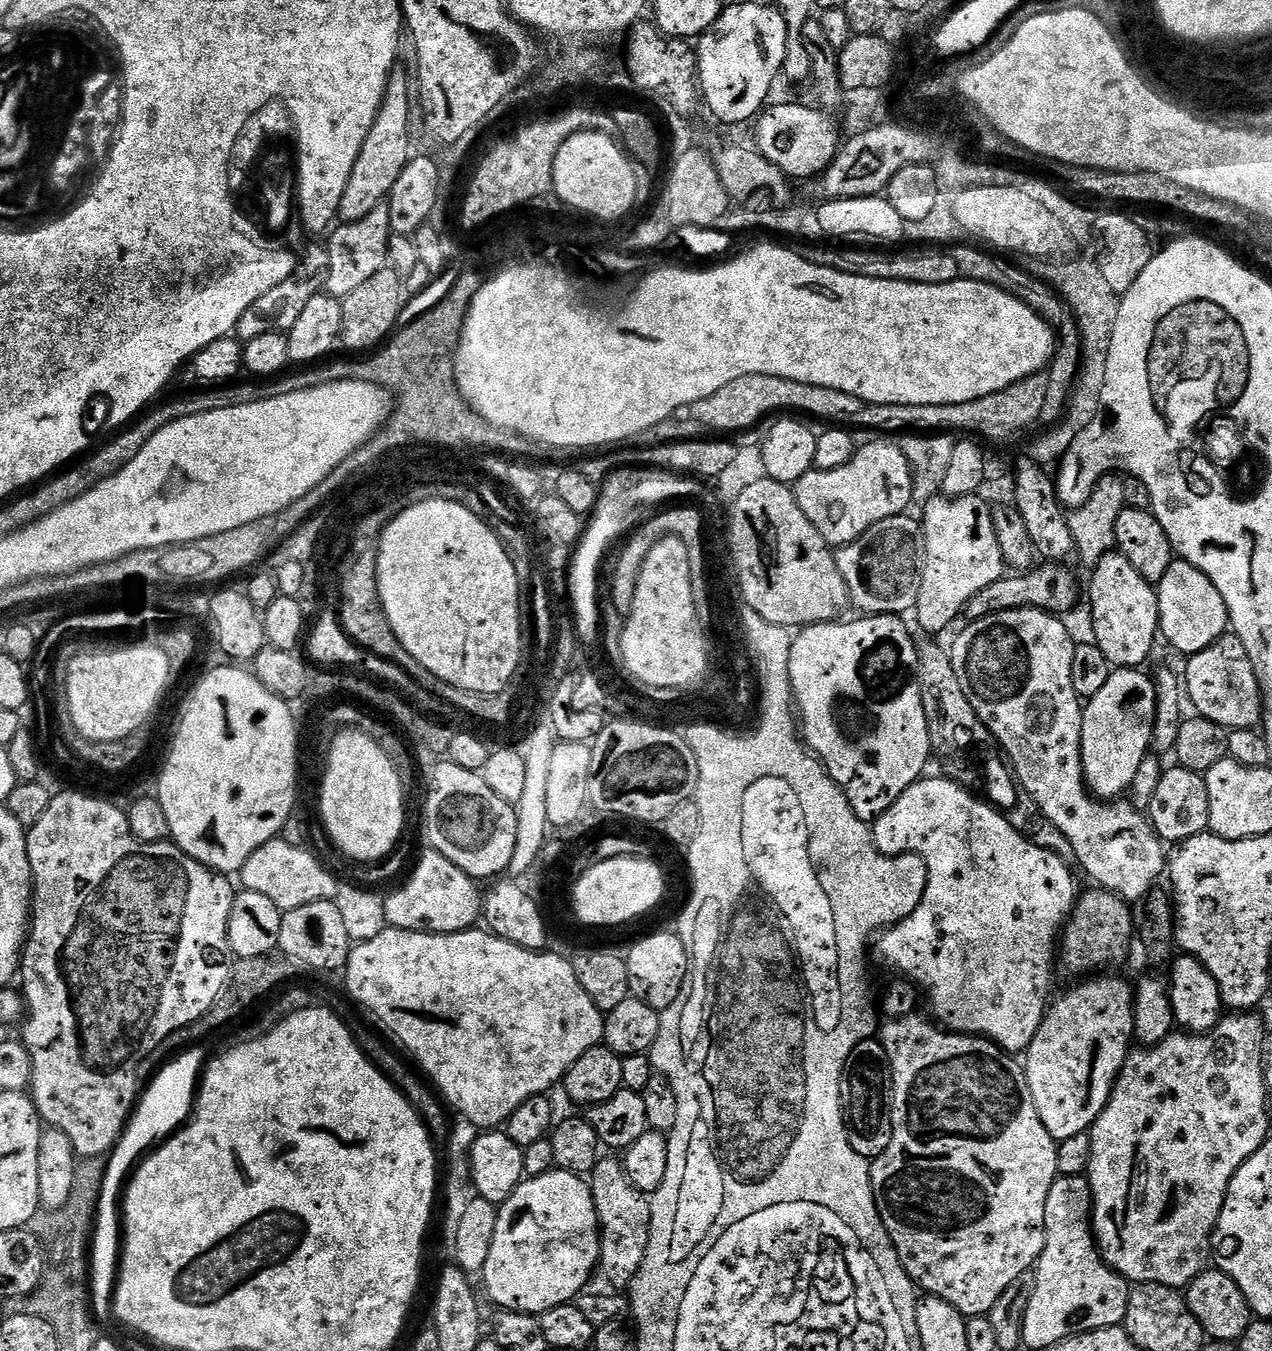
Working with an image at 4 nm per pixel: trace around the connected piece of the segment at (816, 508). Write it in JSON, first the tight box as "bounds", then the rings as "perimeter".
{"bounds":[794,442,913,546],"perimeter":[[[892,442],[889,444],[864,444],[861,448],[859,445],[853,451],[852,457],[842,466],[838,466],[838,470],[808,472],[796,483],[794,491],[802,514],[811,522],[814,530],[828,546],[833,546],[832,544],[843,546],[854,542],[862,533],[870,530],[870,526],[891,516],[907,513],[908,504],[913,503],[911,472],[908,469],[907,460]]]}

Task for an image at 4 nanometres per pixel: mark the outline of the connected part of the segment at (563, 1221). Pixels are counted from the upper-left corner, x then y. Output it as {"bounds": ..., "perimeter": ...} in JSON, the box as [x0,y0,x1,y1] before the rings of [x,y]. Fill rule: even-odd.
{"bounds":[482,1170,599,1317],"perimeter":[[[553,1170],[541,1176],[531,1177],[530,1182],[521,1182],[510,1194],[510,1198],[504,1204],[499,1205],[496,1214],[496,1225],[494,1226],[493,1241],[490,1242],[489,1254],[486,1257],[485,1266],[482,1271],[484,1278],[484,1288],[488,1291],[488,1296],[500,1310],[509,1312],[526,1312],[529,1316],[539,1317],[545,1312],[554,1310],[563,1304],[573,1303],[573,1300],[580,1293],[583,1293],[589,1286],[588,1279],[591,1278],[599,1259],[599,1229],[596,1223],[596,1211],[592,1202],[592,1189],[587,1183],[584,1184],[579,1175],[575,1172],[562,1172]]]}

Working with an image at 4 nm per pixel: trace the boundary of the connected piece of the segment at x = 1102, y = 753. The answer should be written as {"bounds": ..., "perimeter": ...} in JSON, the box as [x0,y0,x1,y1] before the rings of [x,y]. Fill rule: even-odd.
{"bounds":[1080,668,1155,802],"perimeter":[[[1121,668],[1113,671],[1098,694],[1094,694],[1083,705],[1080,712],[1080,766],[1086,787],[1093,797],[1112,802],[1131,789],[1134,774],[1138,774],[1140,763],[1146,759],[1147,749],[1152,741],[1152,719],[1154,715],[1155,691],[1143,676],[1143,671]]]}

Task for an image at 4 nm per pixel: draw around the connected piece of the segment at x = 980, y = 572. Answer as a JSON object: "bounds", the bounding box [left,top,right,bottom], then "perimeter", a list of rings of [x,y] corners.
{"bounds":[914,495,1006,632],"perimeter":[[[975,495],[933,498],[923,505],[922,567],[914,617],[928,632],[950,627],[978,590],[986,590],[990,582],[1005,575],[1006,565],[995,540],[993,525],[980,517],[980,511],[985,508]]]}

